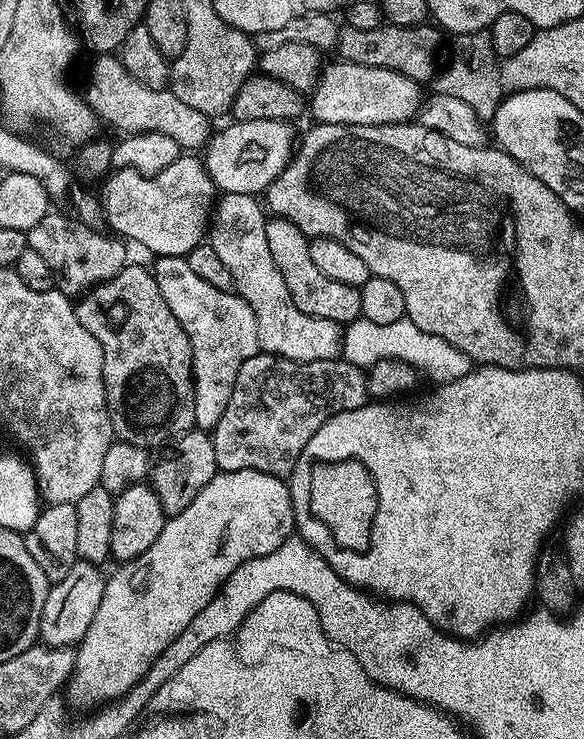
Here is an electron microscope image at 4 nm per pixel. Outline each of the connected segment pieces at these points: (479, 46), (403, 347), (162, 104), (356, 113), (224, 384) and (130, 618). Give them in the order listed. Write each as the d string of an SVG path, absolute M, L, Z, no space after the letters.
M462 32L455 37L452 44L452 57L448 65L443 65L442 71L435 77L439 95L458 98L466 102L478 114L480 120L491 122L496 117L496 111L506 93L500 80L501 57L496 55L492 45L491 35L484 32Z
M363 318L352 321L342 332L342 356L365 370L371 369L379 360L397 360L415 368L421 377L429 376L436 386L466 378L474 367L474 361L462 354L458 346L450 346L450 342L446 342L446 338L438 338L438 334L426 334L426 330L420 330L406 318L385 325Z
M100 54L95 59L86 99L103 123L105 120L110 127L117 128L120 134L166 134L167 137L174 138L174 142L178 142L184 150L200 150L207 145L210 139L209 117L194 110L194 106L186 106L186 102L182 102L182 98L170 90L150 90L150 86L142 86L138 78L130 78L119 55Z
M335 63L323 69L320 81L310 93L310 112L312 108L313 121L322 124L406 124L417 119L422 107L421 85L417 81L398 70Z
M156 256L153 261L150 271L158 282L158 290L162 290L162 298L166 298L166 306L174 310L174 318L178 318L182 330L186 330L186 338L192 347L196 428L211 430L230 402L242 362L260 352L254 310L250 310L235 291L223 292L210 286L210 282L202 282L202 278L190 270L190 262L183 256Z
M249 468L219 471L186 510L176 517L165 519L162 534L154 538L146 554L123 561L117 567L120 569L110 576L110 582L105 583L98 612L75 651L76 665L66 685L69 698L80 708L92 708L95 704L111 705L127 696L147 674L152 663L163 654L166 646L170 646L170 642L174 642L174 638L178 638L178 634L182 634L186 626L194 622L195 616L218 595L226 578L230 578L242 562L250 562L250 558L262 558L270 554L270 550L278 550L278 546L293 535L295 526L292 495L281 477Z

